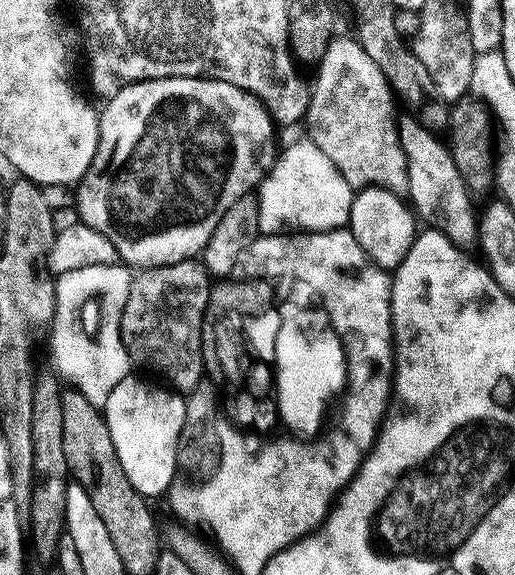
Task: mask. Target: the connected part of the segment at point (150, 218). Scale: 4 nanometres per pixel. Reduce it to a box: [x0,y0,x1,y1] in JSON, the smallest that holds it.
[75,76,274,268]

